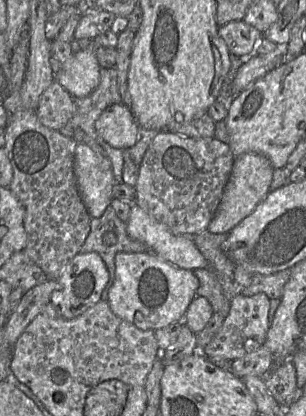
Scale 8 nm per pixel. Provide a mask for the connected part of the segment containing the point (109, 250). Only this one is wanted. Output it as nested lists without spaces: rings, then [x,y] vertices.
[[[109,205],[101,217],[90,219],[89,234],[80,248],[80,253],[96,252],[102,258],[109,274],[101,299],[108,301],[109,290],[115,279],[115,255],[119,252],[148,252],[143,243],[131,239],[126,231],[126,223],[120,220]]]

